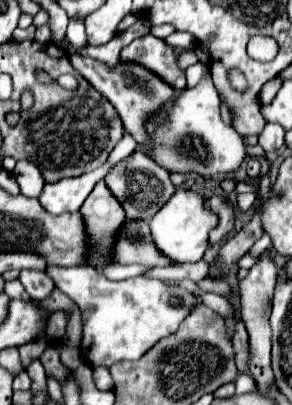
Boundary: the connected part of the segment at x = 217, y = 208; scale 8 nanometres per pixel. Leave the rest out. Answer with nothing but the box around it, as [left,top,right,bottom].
[204,196,234,242]

